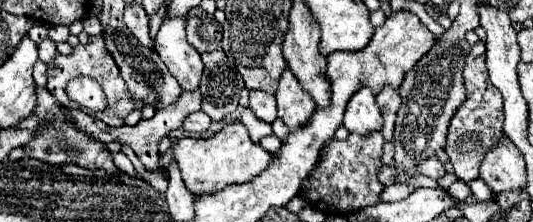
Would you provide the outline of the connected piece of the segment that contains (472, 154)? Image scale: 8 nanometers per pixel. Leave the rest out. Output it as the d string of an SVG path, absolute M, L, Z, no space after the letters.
M476 32L466 34L466 40L470 44L470 54L466 58L464 66L464 80L466 80L466 102L456 110L454 118L450 120L448 126L448 136L446 136L446 154L450 164L454 166L454 174L460 182L468 184L474 178L478 178L478 166L482 162L482 156L490 146L504 136L502 132L502 94L498 94L498 88L492 86L488 74L486 74L486 46L484 42L476 36Z

